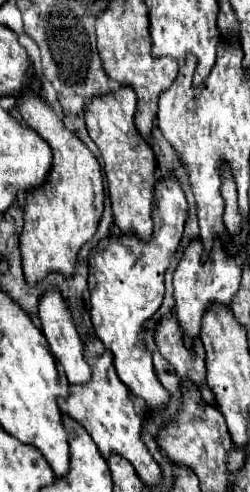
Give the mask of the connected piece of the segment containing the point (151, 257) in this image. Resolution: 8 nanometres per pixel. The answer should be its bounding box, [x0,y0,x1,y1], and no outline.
[88,178,186,410]

